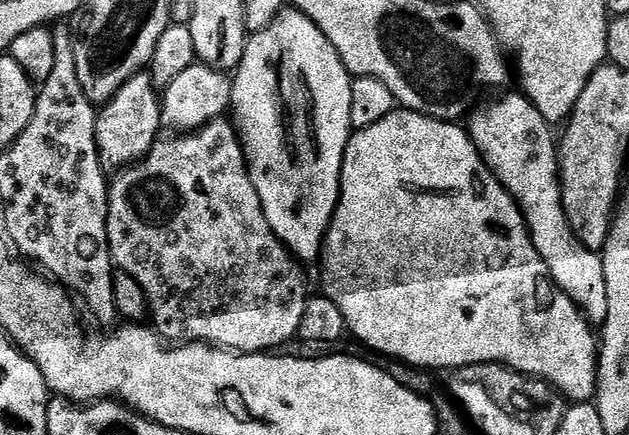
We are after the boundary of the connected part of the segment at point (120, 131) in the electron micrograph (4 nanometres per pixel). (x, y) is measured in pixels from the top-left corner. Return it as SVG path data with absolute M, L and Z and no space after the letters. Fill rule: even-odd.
M151 73L136 74L126 84L122 84L120 91L109 102L103 103L104 110L95 115L96 147L100 153L100 165L105 171L119 172L145 158L152 150L152 145L161 137L162 123L160 121L160 99L157 87L152 85Z

